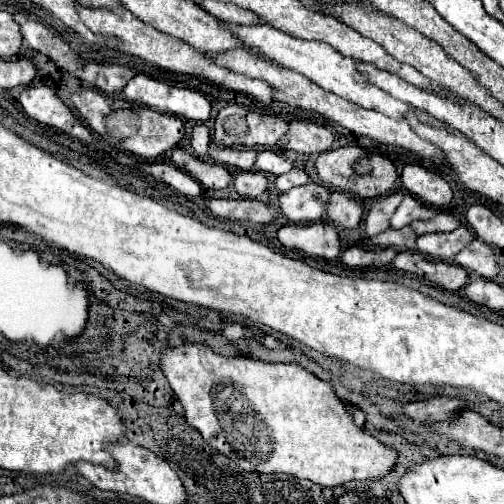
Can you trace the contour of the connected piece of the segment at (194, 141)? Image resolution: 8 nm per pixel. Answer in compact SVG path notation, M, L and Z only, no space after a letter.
M195 124L193 134L191 134L191 148L193 148L193 152L195 152L199 158L203 158L203 156L207 154L209 142L211 142L211 138L209 138L209 128L207 128L205 124Z

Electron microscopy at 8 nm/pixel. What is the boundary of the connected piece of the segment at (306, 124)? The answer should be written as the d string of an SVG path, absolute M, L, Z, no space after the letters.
M291 120L287 134L281 138L281 148L303 154L331 150L331 144L333 144L331 130L311 120Z

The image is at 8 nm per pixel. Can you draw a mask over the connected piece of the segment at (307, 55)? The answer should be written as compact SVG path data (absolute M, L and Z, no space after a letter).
M225 24L229 32L235 32L235 36L247 46L247 48L253 48L257 50L259 54L263 54L265 58L277 62L279 66L283 68L289 68L289 70L295 70L303 76L307 76L309 80L313 80L315 84L319 84L321 88L341 96L341 98L347 98L349 102L355 102L363 108L375 108L379 110L381 114L389 116L389 118L395 118L395 120L401 120L407 112L415 112L421 120L425 122L431 122L435 126L441 126L441 128L447 128L443 122L435 120L433 116L429 116L427 112L419 112L417 108L401 102L401 100L395 100L391 98L387 92L383 92L381 88L369 84L357 70L355 70L355 60L353 58L347 58L347 56L341 56L337 50L333 50L329 44L323 44L323 42L315 42L315 40L299 40L299 38L293 38L289 34L283 34L267 24L255 24L255 26L241 26L241 24Z

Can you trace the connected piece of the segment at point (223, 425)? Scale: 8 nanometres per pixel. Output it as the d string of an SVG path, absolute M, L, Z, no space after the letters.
M185 344L185 346L179 346L179 348L167 348L163 354L161 354L161 370L165 372L175 396L179 398L179 402L183 404L185 408L185 420L197 428L201 432L201 436L211 444L215 446L215 450L223 452L225 456L229 456L231 460L235 460L237 466L241 466L243 470L247 472L263 472L263 474L291 474L295 478L305 478L305 480L311 480L315 484L321 484L321 486L341 486L349 480L377 480L377 478L383 478L387 476L393 466L397 464L397 458L399 454L395 450L391 450L389 446L385 446L383 442L379 442L377 438L373 438L367 430L355 426L353 422L353 414L347 412L347 404L341 402L333 390L333 386L329 382L323 382L319 380L317 376L313 376L311 372L307 372L305 368L301 368L299 364L269 364L269 362L261 362L261 360L253 360L253 358L247 358L247 356L233 356L233 358L225 358L221 354L215 354L209 346L205 344Z

